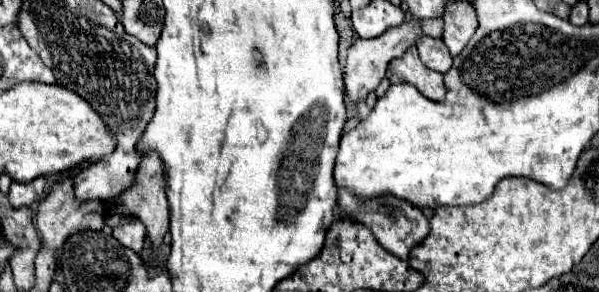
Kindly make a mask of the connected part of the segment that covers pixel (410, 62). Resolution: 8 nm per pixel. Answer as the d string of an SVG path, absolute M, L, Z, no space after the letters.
M411 45L401 59L393 59L387 67L387 79L391 83L411 83L415 85L425 97L433 101L443 101L445 97L445 85L443 85L443 75L437 71L427 69L419 55L417 47Z

